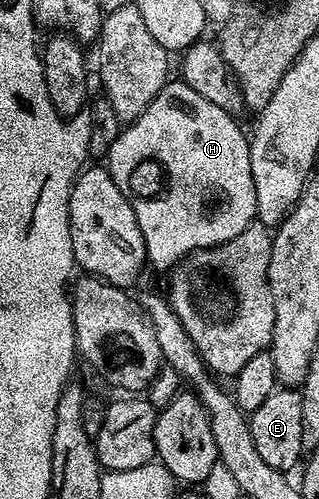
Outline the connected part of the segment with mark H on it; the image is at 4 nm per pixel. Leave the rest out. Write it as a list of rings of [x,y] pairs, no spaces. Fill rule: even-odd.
[[[170,80],[165,83],[165,87],[147,104],[147,108],[133,122],[128,123],[122,129],[121,135],[111,144],[107,155],[107,169],[109,175],[119,184],[119,192],[127,196],[131,208],[135,212],[135,220],[139,220],[139,232],[143,232],[143,244],[145,245],[145,257],[150,267],[168,272],[181,261],[188,258],[196,250],[208,250],[211,246],[218,246],[227,240],[235,240],[239,232],[243,232],[248,226],[254,225],[257,216],[257,205],[255,204],[255,180],[251,176],[251,152],[249,151],[249,138],[241,131],[238,119],[227,113],[219,104],[211,104],[211,100],[203,100],[199,92],[195,92],[180,80]]]

